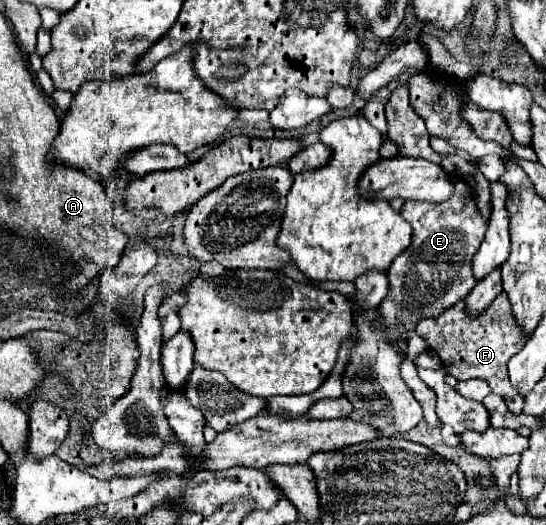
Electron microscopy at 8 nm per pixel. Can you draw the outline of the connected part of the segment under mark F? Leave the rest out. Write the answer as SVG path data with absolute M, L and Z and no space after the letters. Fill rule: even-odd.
M504 291L492 301L490 309L486 309L486 313L482 313L482 317L474 317L474 321L470 321L470 317L466 317L466 305L462 305L462 301L458 301L458 305L446 309L446 313L442 313L438 317L422 319L416 325L416 333L430 345L430 349L440 357L444 369L458 381L482 379L488 383L492 393L496 393L500 397L518 395L518 389L514 389L510 385L506 365L508 365L508 359L522 349L522 345L526 343L528 337L526 337L524 329L514 321L514 315L510 309L510 299L506 297Z

